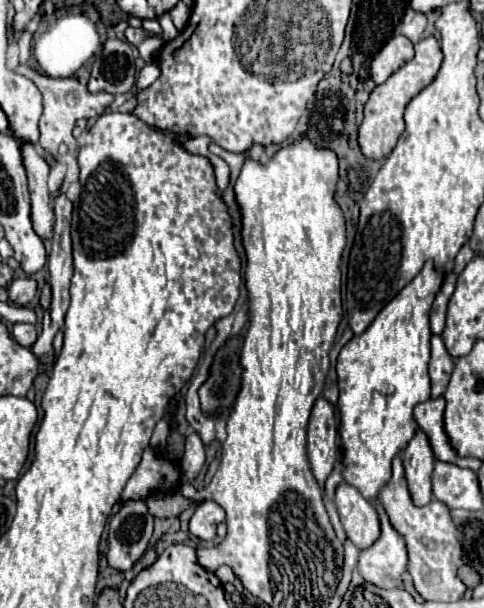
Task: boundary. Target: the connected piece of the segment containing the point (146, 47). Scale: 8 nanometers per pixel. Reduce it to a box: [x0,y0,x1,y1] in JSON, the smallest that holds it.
[138,38,162,62]

